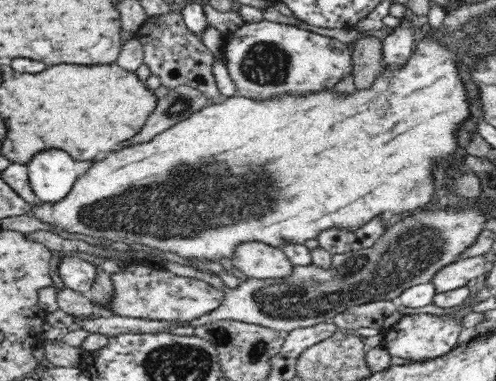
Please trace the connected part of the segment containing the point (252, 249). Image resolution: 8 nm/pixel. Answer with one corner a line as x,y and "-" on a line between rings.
263,241
237,243
232,265
249,278
282,278
293,267
290,259
280,248
272,247

